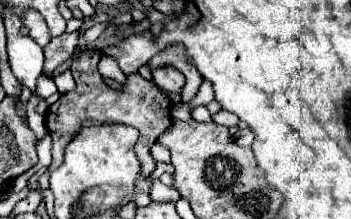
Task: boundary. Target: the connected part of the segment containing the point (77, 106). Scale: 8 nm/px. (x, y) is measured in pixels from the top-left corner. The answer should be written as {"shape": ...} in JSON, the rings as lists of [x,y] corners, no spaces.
{"shape":[[[84,51],[80,55],[74,57],[70,71],[76,79],[76,89],[62,95],[48,111],[46,111],[46,127],[48,133],[52,137],[52,163],[50,169],[56,169],[62,163],[62,155],[66,145],[74,139],[74,135],[80,131],[82,121],[86,119],[94,119],[98,123],[106,123],[106,121],[120,121],[126,125],[132,125],[139,131],[138,141],[134,145],[134,151],[141,165],[143,177],[150,175],[152,169],[156,167],[156,161],[150,155],[150,147],[154,145],[154,141],[158,139],[160,133],[164,133],[170,125],[172,125],[172,117],[170,117],[170,109],[172,109],[172,101],[168,97],[164,97],[162,93],[158,93],[158,87],[152,81],[142,79],[138,73],[132,73],[124,85],[124,89],[118,93],[110,87],[106,87],[106,83],[102,81],[100,73],[98,73],[98,61],[100,61],[100,53],[98,51]]]}

